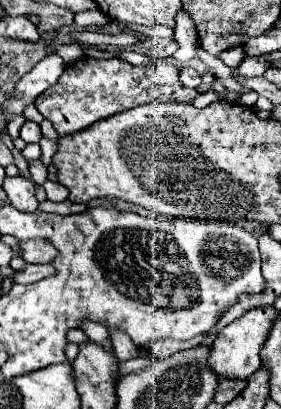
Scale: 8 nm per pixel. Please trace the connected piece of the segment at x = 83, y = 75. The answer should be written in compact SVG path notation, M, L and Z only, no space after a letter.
M79 59L63 71L59 81L45 89L35 105L39 113L49 119L59 137L71 135L93 125L99 119L127 111L145 103L191 103L199 95L197 89L189 89L179 81L179 67L157 59L149 65L133 67L121 59Z

